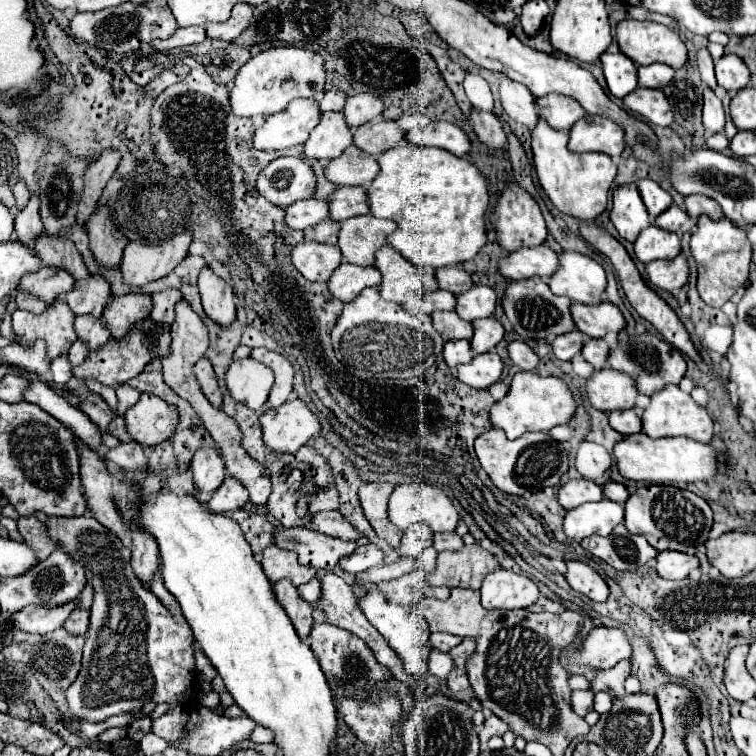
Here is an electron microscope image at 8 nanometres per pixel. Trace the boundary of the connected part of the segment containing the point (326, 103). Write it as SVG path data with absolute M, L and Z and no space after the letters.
M331 89L331 91L325 91L323 99L319 101L319 109L321 111L341 111L343 105L345 105L345 93L341 89Z

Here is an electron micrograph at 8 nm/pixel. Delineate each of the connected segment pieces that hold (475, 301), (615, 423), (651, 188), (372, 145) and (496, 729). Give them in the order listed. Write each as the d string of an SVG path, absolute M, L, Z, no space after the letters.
M473 285L473 289L457 295L455 311L465 321L475 321L481 317L491 317L495 311L497 295L491 287Z
M623 409L623 411L609 413L609 423L621 435L631 435L631 433L641 431L641 419L635 409Z
M639 179L635 185L637 185L641 199L651 217L657 217L659 213L663 213L665 209L671 207L671 203L673 203L671 195L667 191L663 191L653 179Z
M393 121L365 123L353 131L353 143L361 151L365 151L373 157L395 145L401 145L403 141L405 141L405 135Z
M491 715L491 717L485 719L485 723L483 723L483 729L479 731L479 739L481 739L481 743L487 743L491 737L503 735L507 729L509 729L509 727L507 727L499 717Z

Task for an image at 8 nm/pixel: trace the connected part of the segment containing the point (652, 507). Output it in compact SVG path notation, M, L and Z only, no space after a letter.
M649 485L639 487L633 495L629 495L625 503L623 523L629 533L643 535L657 551L673 549L683 553L695 553L695 547L707 541L709 529L713 525L713 513L707 501L691 491L683 491L669 485Z

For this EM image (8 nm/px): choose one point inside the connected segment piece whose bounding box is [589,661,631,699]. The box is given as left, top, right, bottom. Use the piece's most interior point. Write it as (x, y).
(611, 681)

